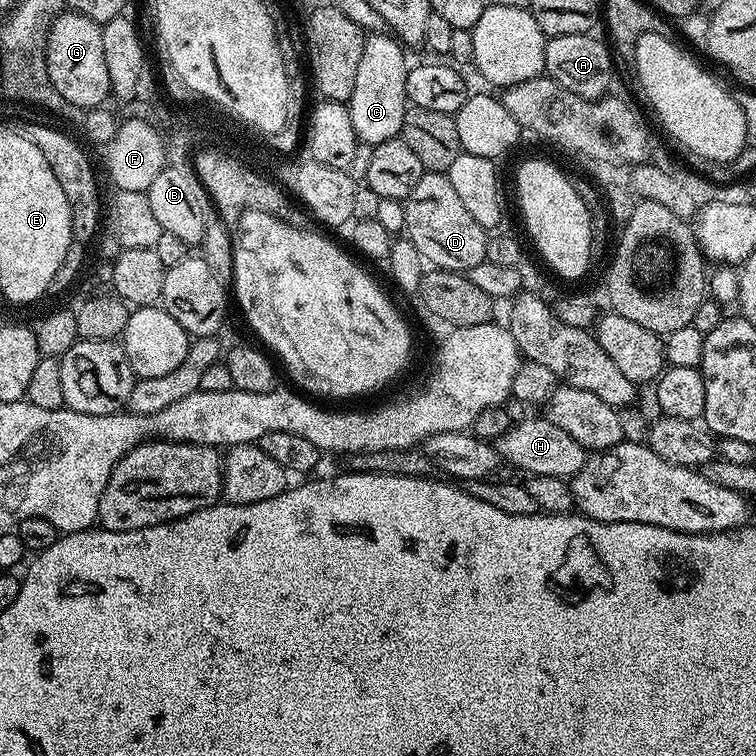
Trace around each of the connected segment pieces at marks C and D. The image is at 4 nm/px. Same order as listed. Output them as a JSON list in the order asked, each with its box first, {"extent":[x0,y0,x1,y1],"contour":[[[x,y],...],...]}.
[{"extent":[346,34,410,146],"contour":[[[372,34],[365,39],[362,58],[358,61],[358,78],[354,94],[346,101],[350,122],[354,122],[357,141],[373,146],[397,139],[404,130],[404,116],[409,110],[406,78],[410,60],[404,57],[405,45],[392,34]]]},{"extent":[404,171,487,272],"contour":[[[427,171],[405,200],[404,208],[406,236],[429,265],[441,271],[468,272],[485,260],[487,231],[467,213],[445,173]]]}]

